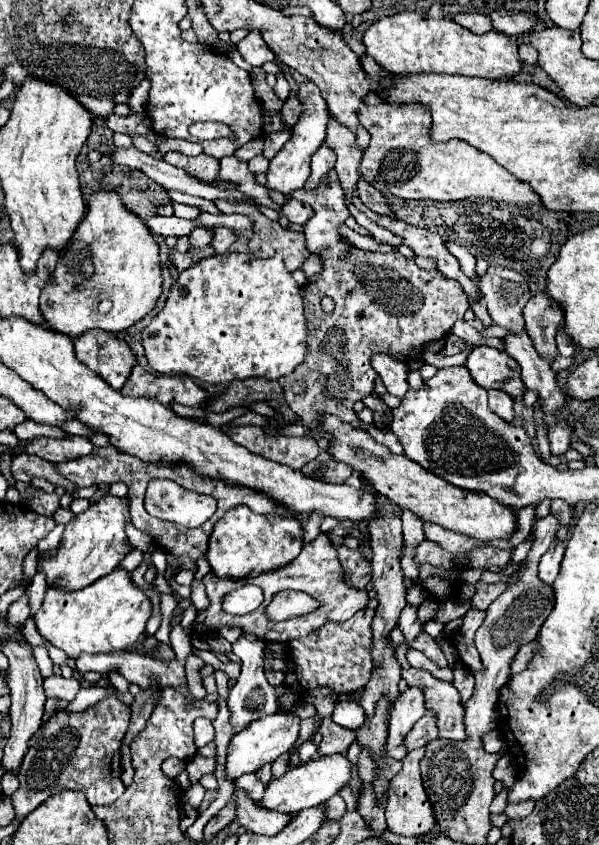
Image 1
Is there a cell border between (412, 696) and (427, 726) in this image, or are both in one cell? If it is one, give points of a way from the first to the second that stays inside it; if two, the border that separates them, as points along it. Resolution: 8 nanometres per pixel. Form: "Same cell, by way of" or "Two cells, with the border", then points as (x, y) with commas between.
Two cells, with the border (408, 751), (406, 745), (407, 736), (410, 735), (410, 731), (415, 727), (415, 724), (423, 717), (423, 714), (426, 712), (427, 708)

